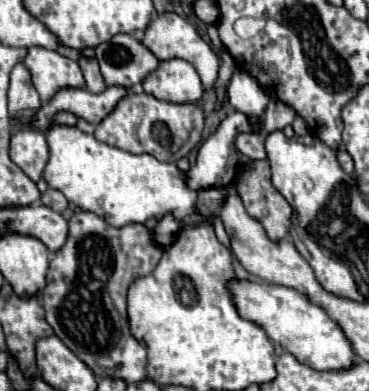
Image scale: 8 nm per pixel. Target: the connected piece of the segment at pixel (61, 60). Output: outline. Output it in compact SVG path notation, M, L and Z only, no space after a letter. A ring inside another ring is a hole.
M29 47L23 65L31 71L33 85L43 105L55 95L55 91L63 87L85 87L79 65L59 55L57 51L49 51L43 47Z

